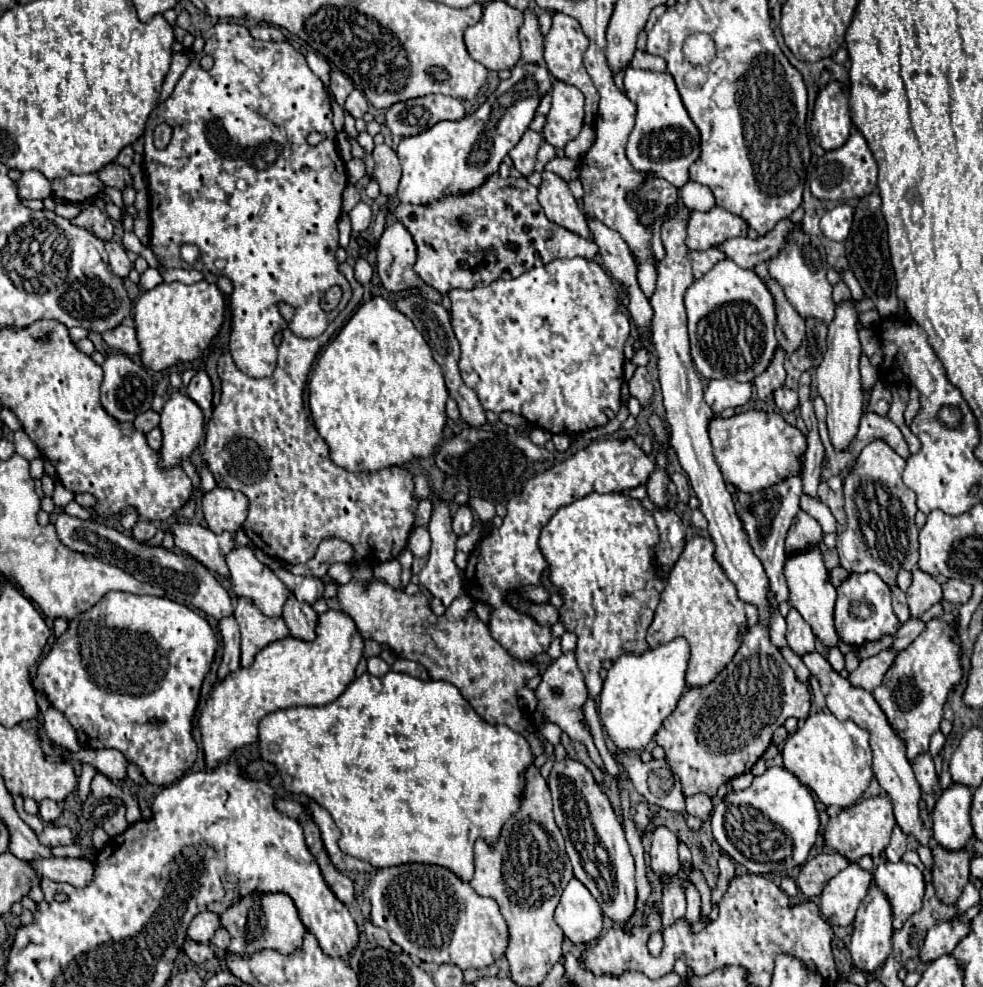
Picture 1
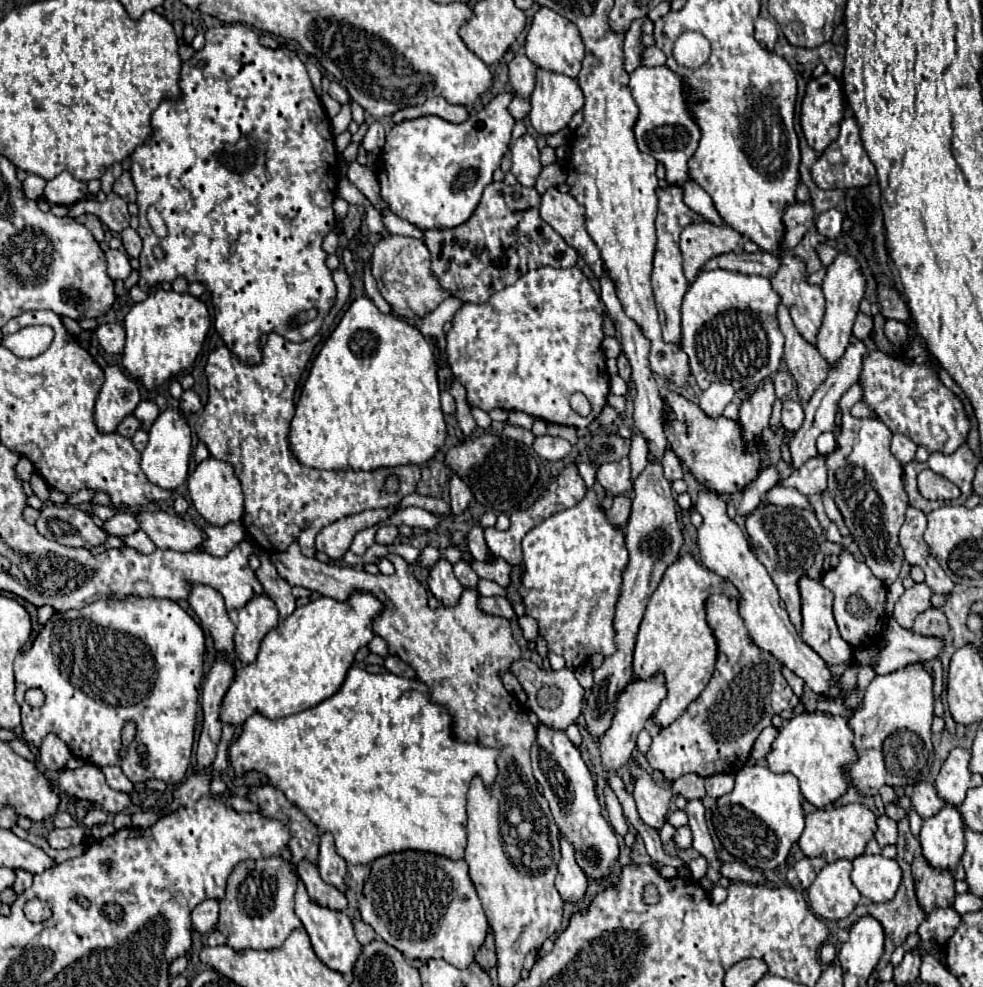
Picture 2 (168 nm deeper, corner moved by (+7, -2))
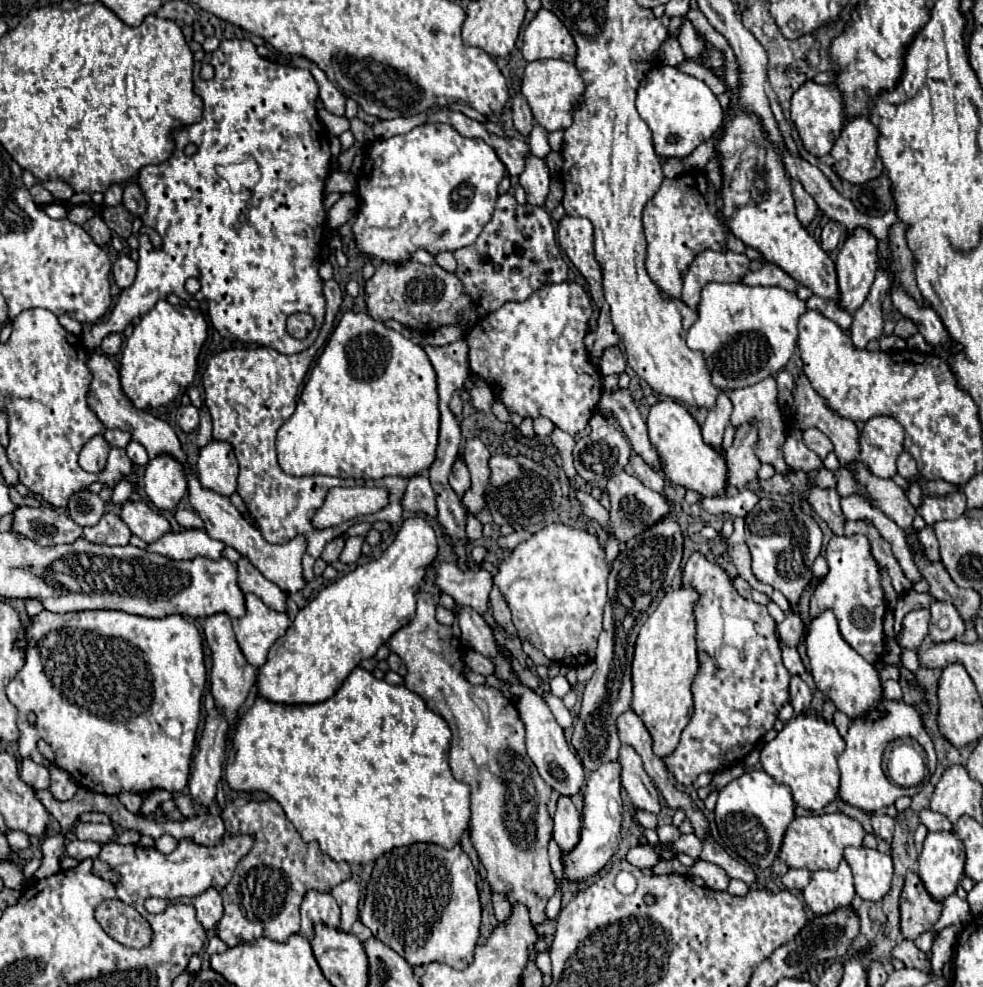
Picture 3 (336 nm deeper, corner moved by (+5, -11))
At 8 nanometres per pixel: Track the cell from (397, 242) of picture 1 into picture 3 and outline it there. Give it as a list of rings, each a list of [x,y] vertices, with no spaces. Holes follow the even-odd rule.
[[[382,261],[376,265],[376,273],[366,281],[366,305],[368,305],[368,313],[376,321],[396,319],[402,325],[414,327],[418,333],[428,335],[442,325],[460,325],[458,311],[464,307],[470,307],[472,303],[470,299],[466,299],[466,295],[462,295],[462,285],[458,283],[456,275],[444,271],[438,265],[422,265],[418,261],[406,261],[402,265],[396,265],[396,263]]]

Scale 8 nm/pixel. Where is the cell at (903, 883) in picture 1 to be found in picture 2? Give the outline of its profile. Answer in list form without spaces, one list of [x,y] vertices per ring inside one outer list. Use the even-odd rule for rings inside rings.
[[[860,854],[852,864],[852,882],[862,896],[874,902],[888,902],[894,898],[902,882],[902,870],[896,860],[884,858],[882,854]]]

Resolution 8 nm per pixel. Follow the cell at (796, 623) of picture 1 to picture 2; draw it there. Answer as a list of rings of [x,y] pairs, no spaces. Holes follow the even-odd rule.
[[[760,504],[746,516],[746,532],[750,536],[750,544],[754,548],[756,558],[766,566],[768,574],[772,576],[780,598],[786,604],[790,622],[796,626],[796,630],[802,630],[802,618],[800,618],[800,590],[798,580],[808,572],[808,568],[814,562],[816,550],[826,540],[822,526],[814,512],[802,510],[802,508],[784,508],[774,504]]]

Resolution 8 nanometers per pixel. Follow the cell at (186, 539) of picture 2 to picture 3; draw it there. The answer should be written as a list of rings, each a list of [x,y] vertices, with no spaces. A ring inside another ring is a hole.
[[[136,501],[136,503],[124,503],[120,507],[120,517],[122,521],[130,527],[134,535],[138,535],[146,543],[158,541],[162,535],[170,533],[170,523],[164,519],[160,513],[152,511],[146,503]]]

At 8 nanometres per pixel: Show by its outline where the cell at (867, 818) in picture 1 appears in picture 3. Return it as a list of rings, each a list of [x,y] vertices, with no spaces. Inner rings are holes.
[[[844,813],[796,817],[794,823],[790,823],[790,831],[786,831],[786,839],[782,843],[780,857],[782,861],[786,861],[788,867],[802,867],[810,871],[836,869],[840,861],[844,861],[844,849],[862,847],[864,837],[866,837],[866,831],[862,829],[862,825]]]

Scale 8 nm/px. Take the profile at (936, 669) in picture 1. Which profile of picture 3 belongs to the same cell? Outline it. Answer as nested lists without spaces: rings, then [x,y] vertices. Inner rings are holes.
[[[882,699],[878,703],[878,711],[882,711],[880,717],[876,719],[864,719],[864,717],[856,717],[848,729],[848,735],[844,737],[846,741],[846,749],[842,751],[842,755],[838,757],[838,767],[840,767],[840,799],[846,801],[848,805],[854,805],[866,813],[876,813],[886,809],[888,805],[894,805],[894,801],[902,795],[916,795],[918,789],[908,789],[908,787],[898,787],[892,781],[886,781],[886,775],[882,771],[882,753],[884,747],[896,739],[896,737],[912,737],[916,739],[926,755],[928,755],[928,769],[930,773],[934,773],[936,769],[936,751],[932,745],[930,735],[924,729],[922,717],[918,713],[916,707],[908,705],[904,699],[900,701],[890,701],[890,699]]]

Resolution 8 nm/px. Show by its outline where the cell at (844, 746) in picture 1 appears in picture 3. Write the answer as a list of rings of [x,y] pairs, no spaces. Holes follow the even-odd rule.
[[[796,715],[784,725],[776,739],[764,745],[760,751],[760,763],[778,785],[788,785],[792,789],[796,805],[818,813],[838,797],[840,777],[836,759],[842,751],[844,739],[834,723],[814,715]]]

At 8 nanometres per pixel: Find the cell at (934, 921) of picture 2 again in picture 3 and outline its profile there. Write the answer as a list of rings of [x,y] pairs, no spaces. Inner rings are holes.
[[[926,931],[926,933],[922,933],[914,943],[916,943],[916,947],[918,949],[922,949],[924,953],[928,953],[930,951],[930,947],[932,947],[932,943],[936,941],[936,931]]]

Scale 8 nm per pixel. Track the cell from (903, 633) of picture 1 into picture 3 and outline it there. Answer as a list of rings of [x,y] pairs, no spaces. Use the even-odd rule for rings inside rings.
[[[934,601],[930,605],[930,613],[932,613],[932,619],[930,619],[928,637],[934,643],[960,639],[964,635],[964,621],[960,619],[960,615],[952,603]]]

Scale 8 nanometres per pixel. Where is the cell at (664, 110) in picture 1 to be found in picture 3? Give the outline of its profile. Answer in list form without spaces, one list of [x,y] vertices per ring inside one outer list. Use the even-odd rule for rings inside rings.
[[[656,65],[644,75],[638,87],[636,109],[652,131],[656,155],[664,159],[682,159],[690,155],[700,143],[708,141],[720,129],[724,115],[716,95],[704,81],[684,75],[668,65]]]

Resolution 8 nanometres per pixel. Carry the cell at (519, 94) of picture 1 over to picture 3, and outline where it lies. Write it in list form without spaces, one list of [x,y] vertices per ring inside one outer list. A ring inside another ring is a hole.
[[[446,123],[420,125],[406,135],[374,141],[368,149],[364,171],[358,177],[360,209],[356,223],[352,225],[352,231],[356,233],[358,249],[382,261],[404,263],[406,259],[410,259],[410,253],[418,249],[412,243],[412,235],[416,235],[418,229],[416,225],[424,225],[426,221],[434,221],[432,231],[438,235],[438,239],[442,235],[442,243],[444,243],[442,251],[456,251],[460,247],[474,243],[482,227],[490,221],[490,215],[494,211],[494,199],[499,195],[498,183],[502,181],[504,173],[506,167],[496,155],[492,145],[484,143],[484,139],[480,137],[466,139]]]

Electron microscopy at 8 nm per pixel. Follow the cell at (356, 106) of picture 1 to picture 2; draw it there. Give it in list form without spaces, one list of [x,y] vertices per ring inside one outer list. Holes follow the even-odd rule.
[[[344,104],[342,108],[340,108],[340,112],[332,118],[332,130],[334,130],[334,134],[342,134],[346,128],[348,128],[348,124],[352,122],[352,116],[350,116],[350,106],[348,104]]]

